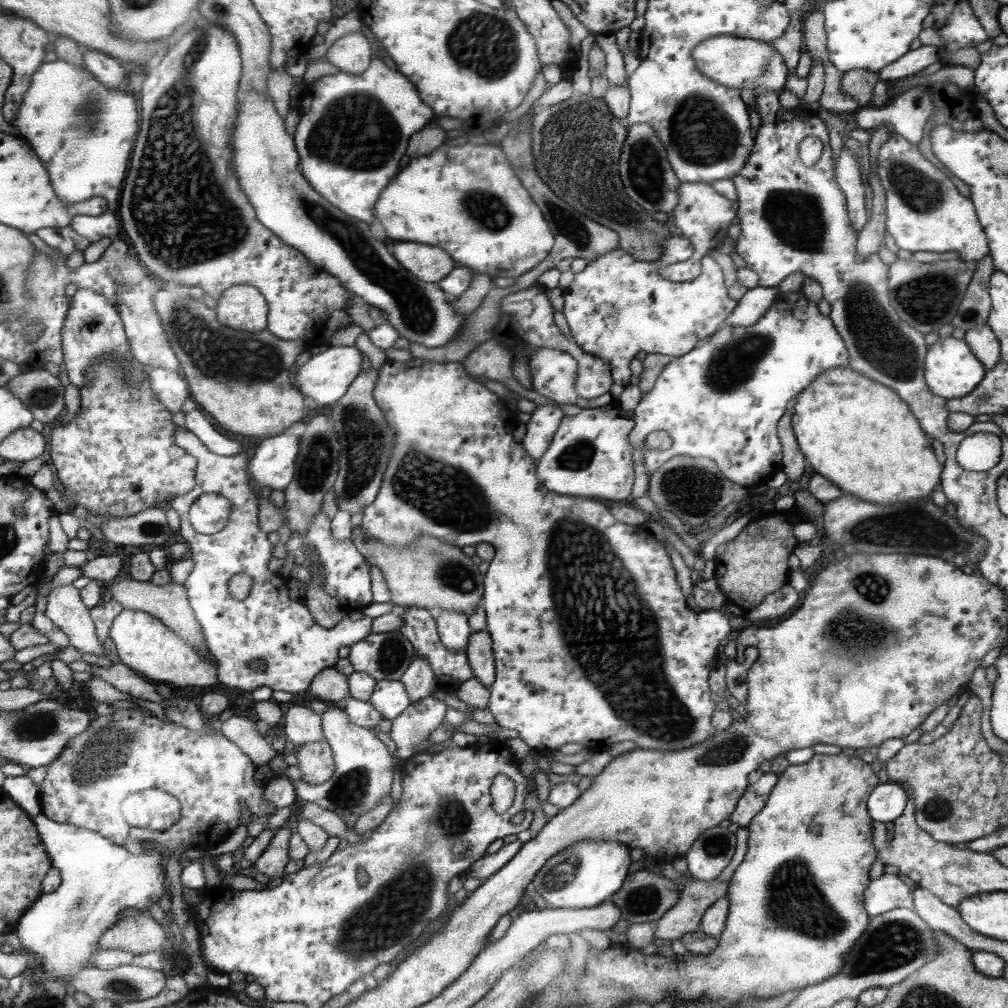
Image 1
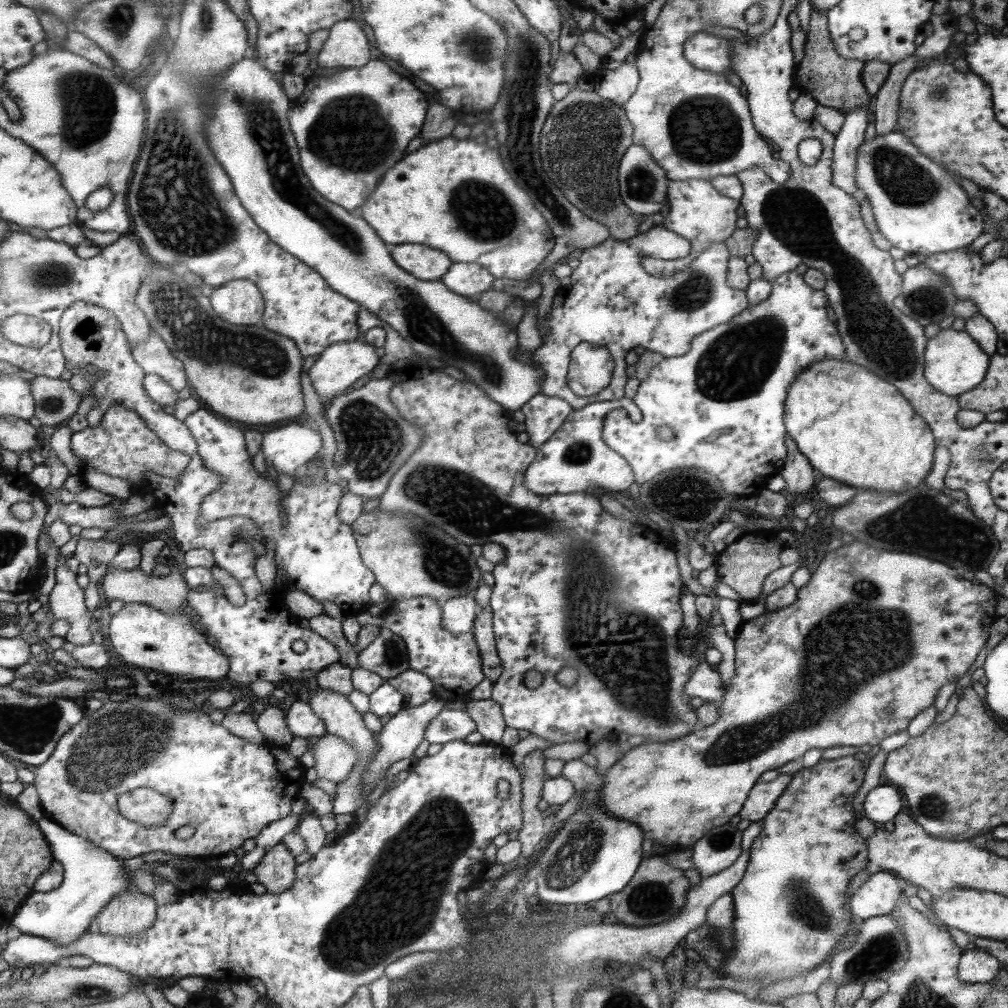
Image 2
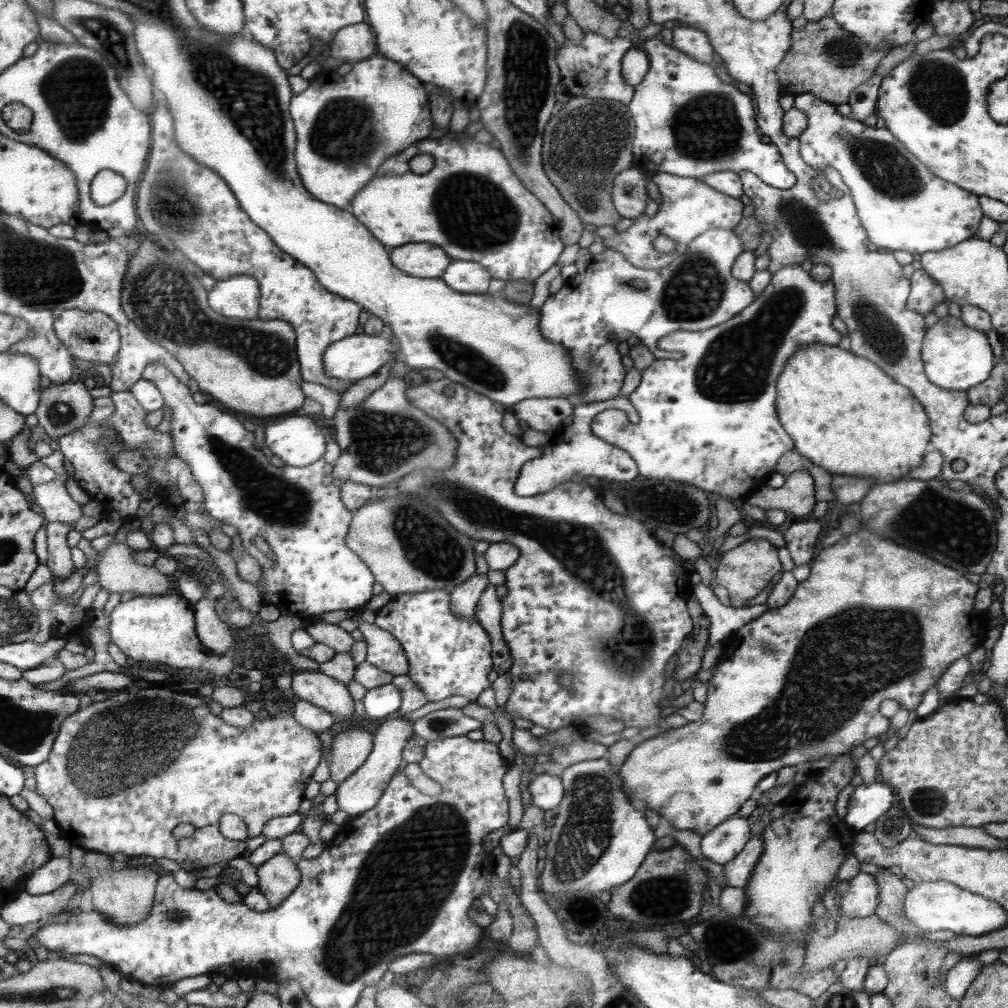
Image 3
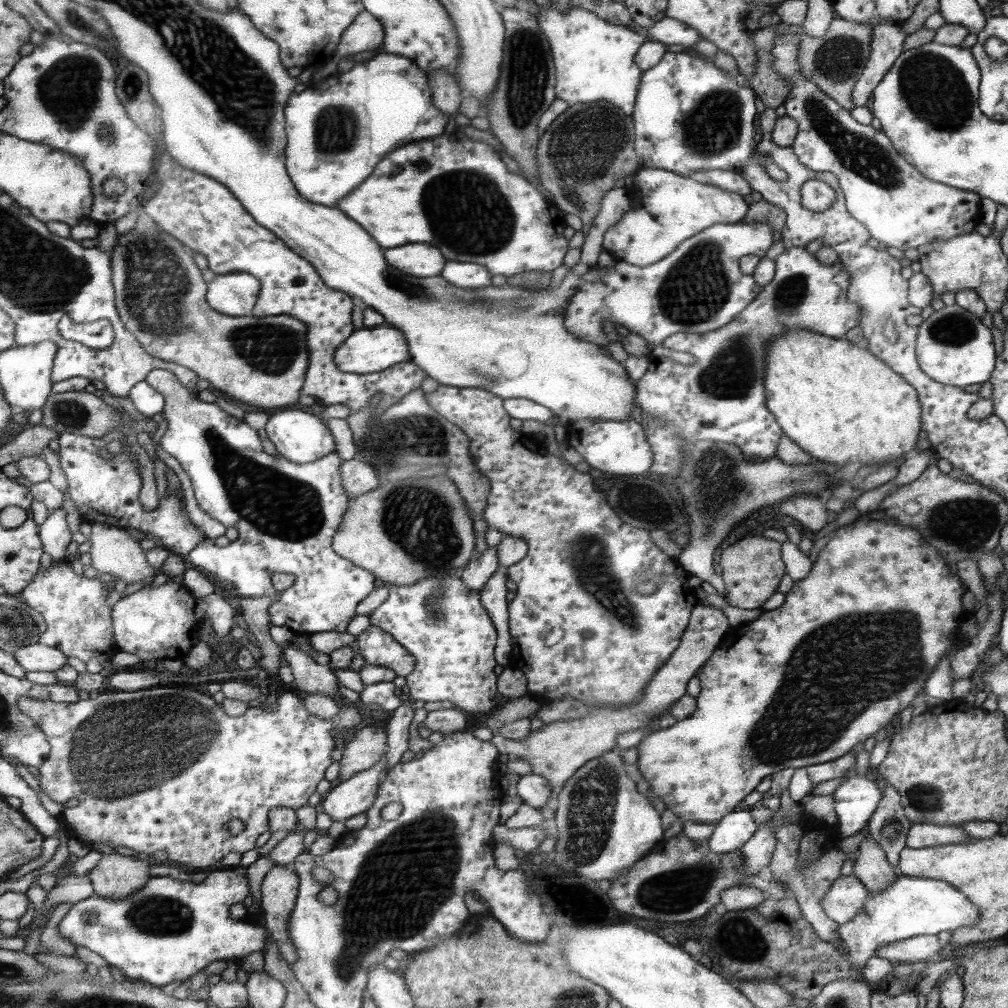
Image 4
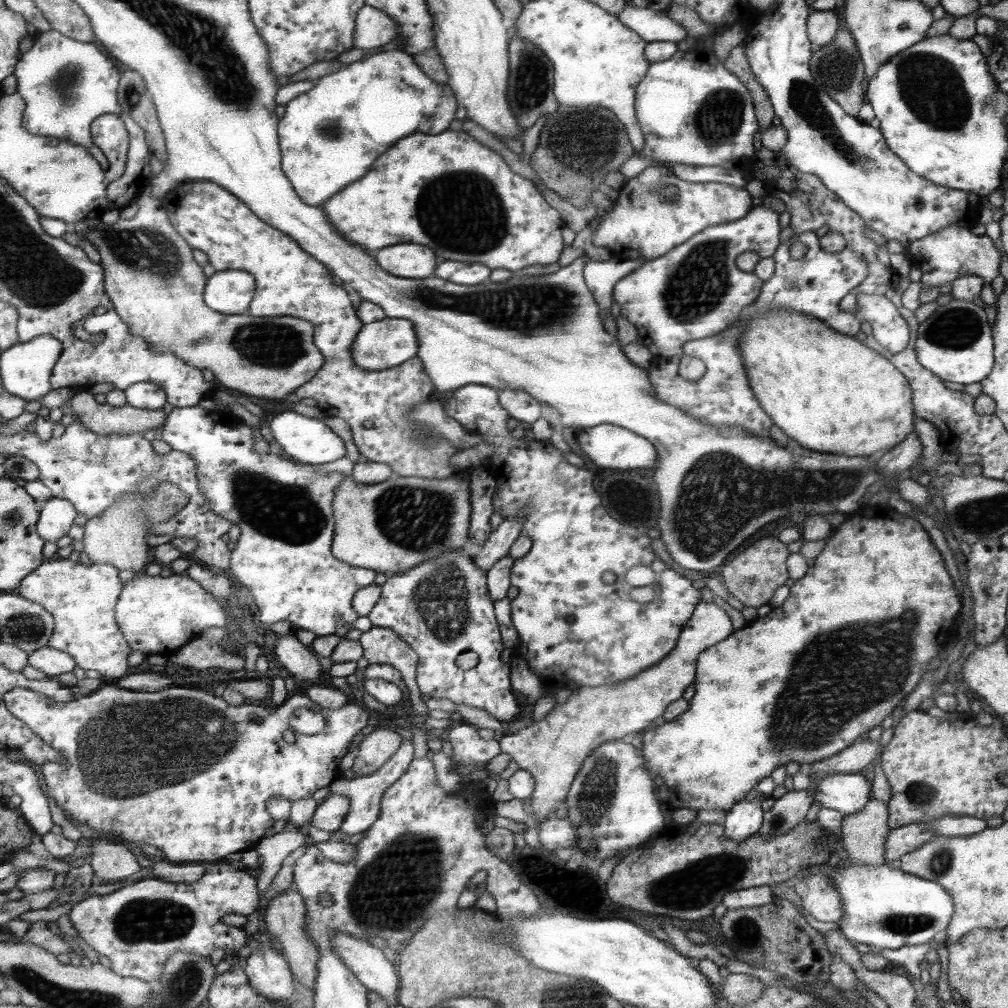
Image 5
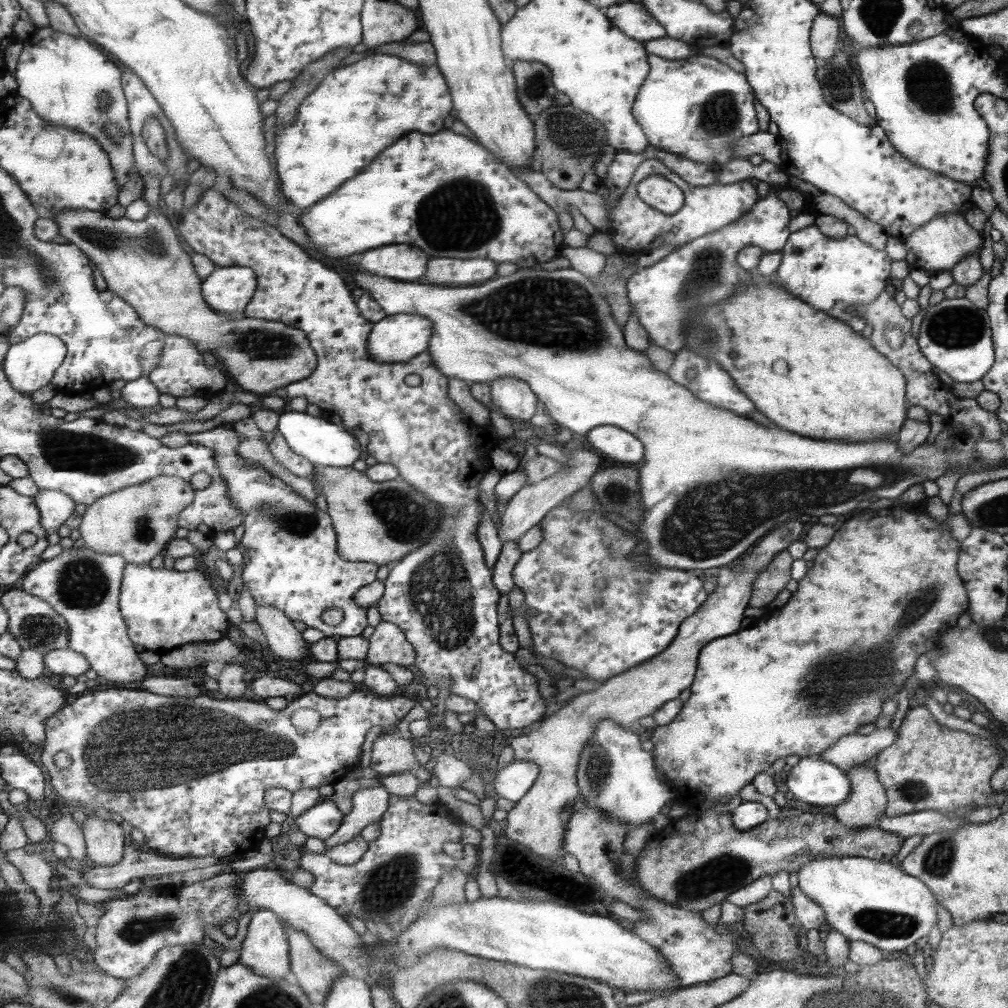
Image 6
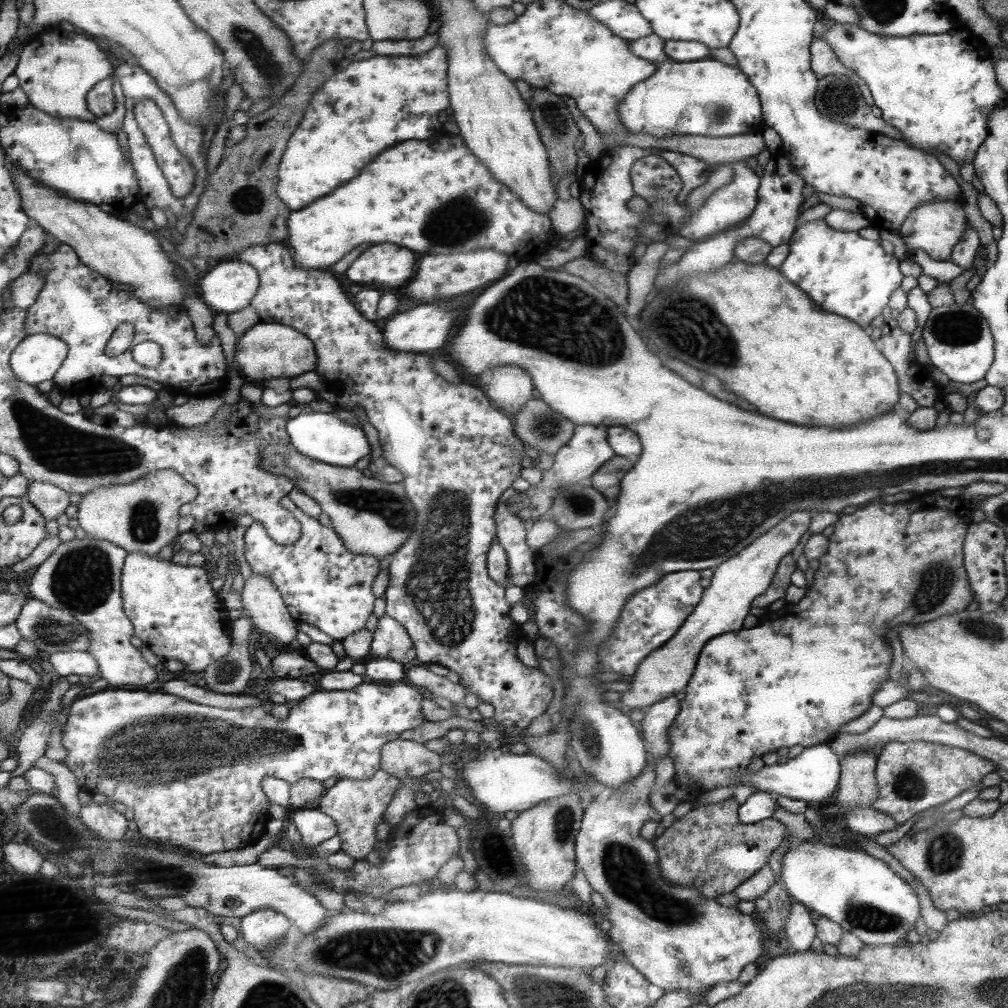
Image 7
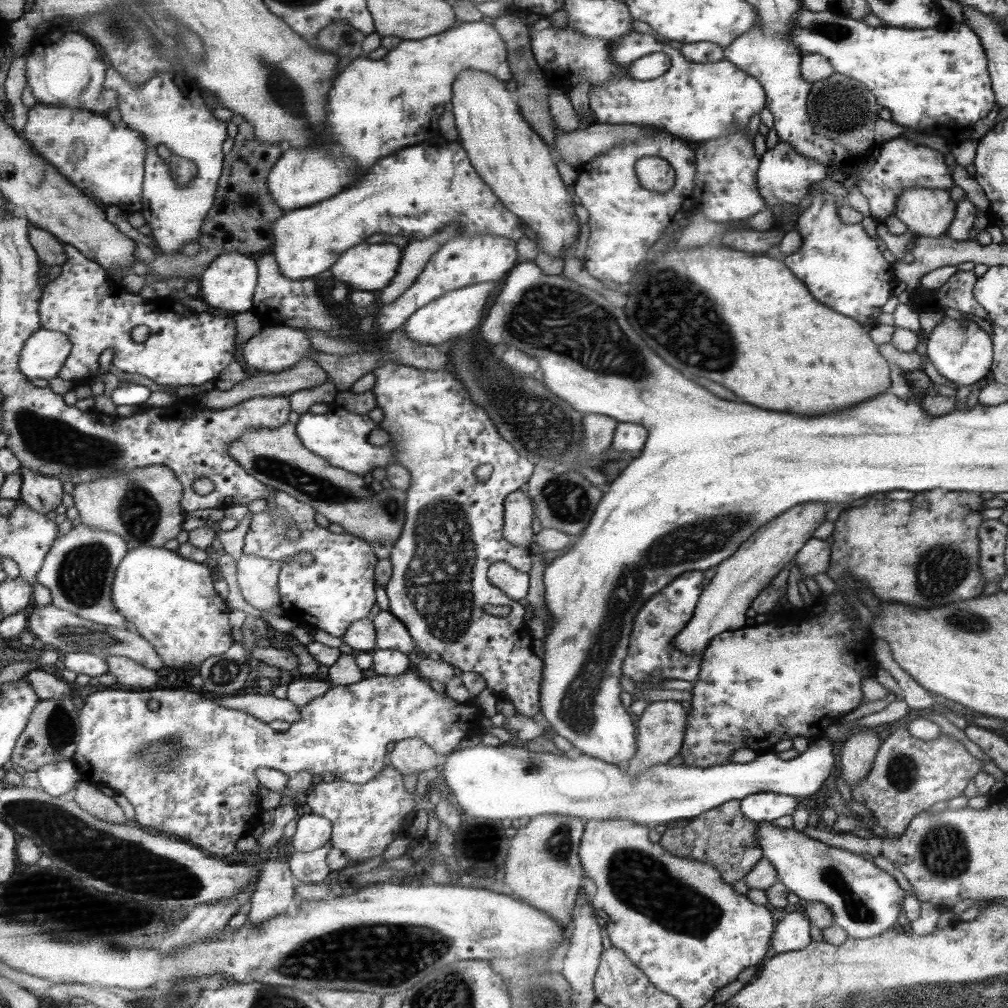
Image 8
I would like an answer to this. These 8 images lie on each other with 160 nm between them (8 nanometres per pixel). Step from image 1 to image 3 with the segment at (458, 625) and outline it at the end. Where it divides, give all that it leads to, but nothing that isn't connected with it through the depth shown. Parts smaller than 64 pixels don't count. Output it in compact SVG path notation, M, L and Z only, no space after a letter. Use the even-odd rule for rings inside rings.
M475 574L471 580L466 580L455 586L449 593L451 600L451 611L457 613L462 618L474 616L479 597L489 584L487 574Z

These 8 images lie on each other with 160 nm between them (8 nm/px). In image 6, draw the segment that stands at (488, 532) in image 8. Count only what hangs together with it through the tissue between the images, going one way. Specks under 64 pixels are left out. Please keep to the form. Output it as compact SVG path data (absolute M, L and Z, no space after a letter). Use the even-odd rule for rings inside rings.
M210 187L201 192L196 204L180 210L177 233L195 253L206 256L216 267L242 265L253 269L258 288L246 304L243 316L280 322L306 333L310 348L314 349L317 357L317 366L306 379L289 384L286 387L287 396L302 396L309 404L318 406L324 414L337 414L344 428L348 431L356 430L363 436L367 456L373 457L377 463L391 464L398 471L398 476L406 480L415 492L421 492L440 508L435 536L431 536L431 540L417 552L409 552L397 561L382 581L384 591L376 602L380 620L396 624L402 629L417 653L415 668L421 675L420 681L428 689L430 686L439 688L441 678L445 678L451 680L450 694L471 700L478 707L479 713L489 718L495 727L505 730L533 724L537 718L541 718L545 702L537 694L537 680L533 675L525 674L517 666L513 654L503 652L497 642L499 630L495 604L499 592L492 581L490 570L486 568L477 537L483 508L478 499L478 482L491 468L488 454L499 445L501 439L490 424L479 427L465 419L459 408L447 397L447 378L435 367L427 350L405 362L387 362L383 365L375 361L366 349L372 323L365 317L359 318L356 302L349 296L343 280L333 270L327 270L321 262L317 262L317 258L309 258L299 246L281 236L274 227L259 221ZM407 374L417 374L419 385L408 386L403 383L403 377Z

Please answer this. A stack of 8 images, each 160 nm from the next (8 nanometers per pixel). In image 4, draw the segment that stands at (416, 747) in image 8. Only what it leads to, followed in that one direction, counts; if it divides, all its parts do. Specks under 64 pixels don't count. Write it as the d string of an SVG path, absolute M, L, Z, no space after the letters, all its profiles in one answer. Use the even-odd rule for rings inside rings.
M367 726L355 733L355 736L344 744L337 780L349 778L353 773L369 768L379 757L385 754L385 734L379 728Z

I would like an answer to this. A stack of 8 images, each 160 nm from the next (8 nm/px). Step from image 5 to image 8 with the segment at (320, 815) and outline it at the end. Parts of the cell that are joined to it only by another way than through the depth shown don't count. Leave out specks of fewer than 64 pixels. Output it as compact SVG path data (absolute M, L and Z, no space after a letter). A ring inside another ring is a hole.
M311 812L297 817L295 834L289 838L295 852L321 848L330 840L331 827L330 820Z

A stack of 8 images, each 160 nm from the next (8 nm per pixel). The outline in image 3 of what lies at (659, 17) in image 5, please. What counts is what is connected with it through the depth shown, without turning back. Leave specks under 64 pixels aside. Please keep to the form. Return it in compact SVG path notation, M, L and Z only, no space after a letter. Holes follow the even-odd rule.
M675 27L671 30L673 47L686 53L693 60L712 64L714 48L703 31L691 27Z

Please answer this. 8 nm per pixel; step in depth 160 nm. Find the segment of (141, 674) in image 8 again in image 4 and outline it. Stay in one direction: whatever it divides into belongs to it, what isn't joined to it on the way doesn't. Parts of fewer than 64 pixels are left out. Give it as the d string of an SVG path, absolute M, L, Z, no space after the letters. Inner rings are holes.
M68 561L61 564L53 563L49 568L41 568L41 570L39 570L39 574L37 574L35 580L23 590L20 597L37 610L37 612L41 612L48 624L48 629L40 640L41 644L57 647L61 652L66 653L68 657L76 656L83 660L83 662L89 662L91 658L98 658L103 660L103 667L113 668L117 666L111 664L111 658L119 652L120 648L114 635L113 606L109 607L107 605L107 596L109 596L108 588L111 587L111 584L107 583L105 586L99 578L100 576L98 575L95 579L77 576L77 574L71 570Z

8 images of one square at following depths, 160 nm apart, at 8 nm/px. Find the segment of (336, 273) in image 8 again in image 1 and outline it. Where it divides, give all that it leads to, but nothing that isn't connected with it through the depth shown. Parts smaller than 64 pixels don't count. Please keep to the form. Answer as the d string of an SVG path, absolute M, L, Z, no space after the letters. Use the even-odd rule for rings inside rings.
M397 242L391 253L395 260L399 260L399 264L403 264L403 268L423 282L436 283L445 279L454 270L453 266L457 266L453 258L447 256L447 252L415 242Z

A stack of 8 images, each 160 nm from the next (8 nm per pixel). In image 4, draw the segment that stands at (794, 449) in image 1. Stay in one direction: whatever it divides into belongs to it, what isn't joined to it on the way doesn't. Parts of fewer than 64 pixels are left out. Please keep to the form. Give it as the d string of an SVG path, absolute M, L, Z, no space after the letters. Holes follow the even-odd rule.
M801 494L801 496L791 496L789 500L779 504L779 508L789 518L794 518L805 528L817 532L823 528L825 520L827 520L827 512L823 502L815 496Z

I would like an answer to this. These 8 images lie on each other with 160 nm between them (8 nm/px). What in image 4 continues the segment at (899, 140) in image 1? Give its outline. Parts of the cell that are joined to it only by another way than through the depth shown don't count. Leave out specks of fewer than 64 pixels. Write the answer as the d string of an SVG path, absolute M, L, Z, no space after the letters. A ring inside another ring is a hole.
M778 32L774 47L771 49L774 69L791 86L791 91L782 105L785 108L784 114L793 119L798 126L797 134L790 145L794 149L795 156L798 156L798 161L808 169L819 174L833 173L837 177L844 194L847 212L850 212L861 225L866 226L871 238L877 240L881 247L893 246L903 251L921 247L922 244L935 240L949 240L960 234L971 233L977 227L979 217L978 207L981 197L978 193L953 188L951 185L924 177L894 148L886 133L882 133L875 124L859 124L853 120L849 111L831 100L831 97L827 97L817 85L807 81L807 78L798 71L797 50L796 34Z

